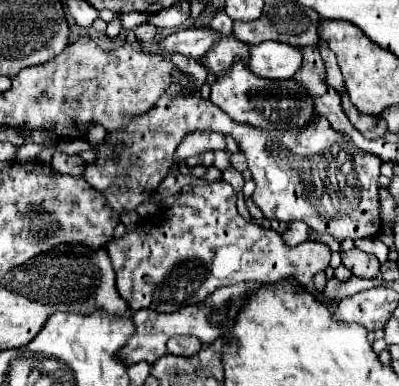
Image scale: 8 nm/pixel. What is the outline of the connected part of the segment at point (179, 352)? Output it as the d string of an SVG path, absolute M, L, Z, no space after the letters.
M177 336L167 342L167 350L175 356L193 356L201 350L201 342L193 336Z

